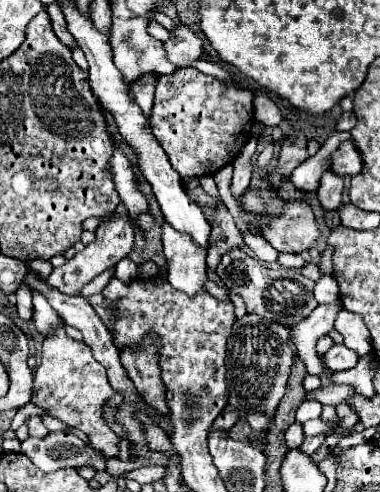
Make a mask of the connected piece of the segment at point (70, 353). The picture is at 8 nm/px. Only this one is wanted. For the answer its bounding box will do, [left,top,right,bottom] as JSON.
[33,325,121,459]

